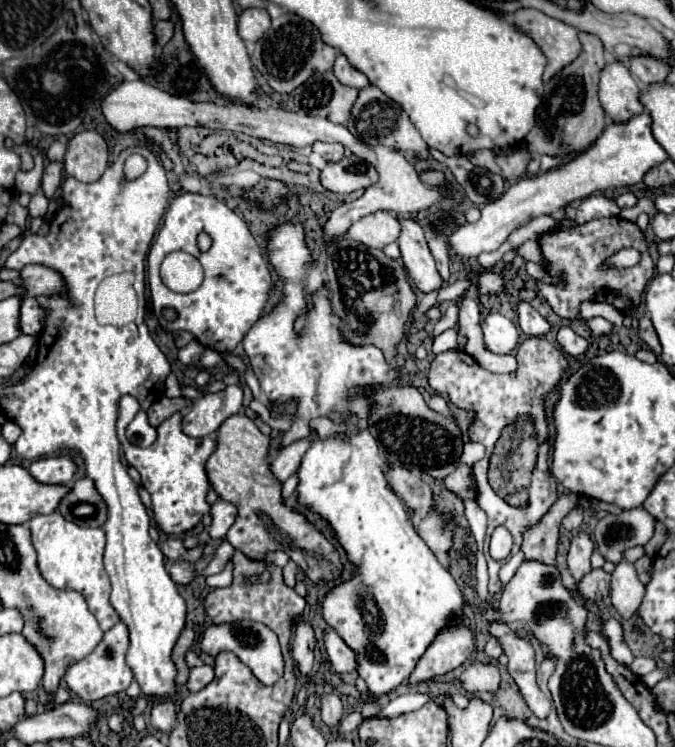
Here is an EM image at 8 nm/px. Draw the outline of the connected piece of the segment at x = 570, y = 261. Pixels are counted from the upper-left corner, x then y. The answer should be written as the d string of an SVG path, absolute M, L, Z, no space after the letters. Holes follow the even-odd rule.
M618 216L614 218L598 218L584 226L572 228L570 232L552 230L540 236L540 248L548 262L546 270L554 278L566 280L566 288L550 286L544 282L538 282L540 292L552 306L552 310L562 318L576 318L578 306L582 300L604 300L616 306L618 310L636 310L640 306L640 298L644 292L644 286L654 276L654 264L648 254L648 244L642 234L642 230L634 222L626 222ZM620 248L636 248L642 252L640 264L616 272L616 268L602 268L604 260L612 252L618 252Z

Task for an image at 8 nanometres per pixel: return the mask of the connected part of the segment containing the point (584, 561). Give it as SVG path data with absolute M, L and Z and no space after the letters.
M580 530L572 538L572 546L568 552L568 572L574 576L574 580L580 580L584 574L588 574L592 570L590 556L592 556L594 548L596 548L596 544L586 530Z

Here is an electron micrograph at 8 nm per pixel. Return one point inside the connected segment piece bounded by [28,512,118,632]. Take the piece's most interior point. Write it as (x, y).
(69, 556)

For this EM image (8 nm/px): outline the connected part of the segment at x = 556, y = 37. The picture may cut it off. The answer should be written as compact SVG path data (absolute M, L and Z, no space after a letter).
M518 10L512 22L520 32L530 36L536 42L536 46L544 52L548 60L542 76L544 82L548 82L556 72L560 72L572 60L576 60L576 56L582 50L576 28L560 20L554 20L538 10Z

